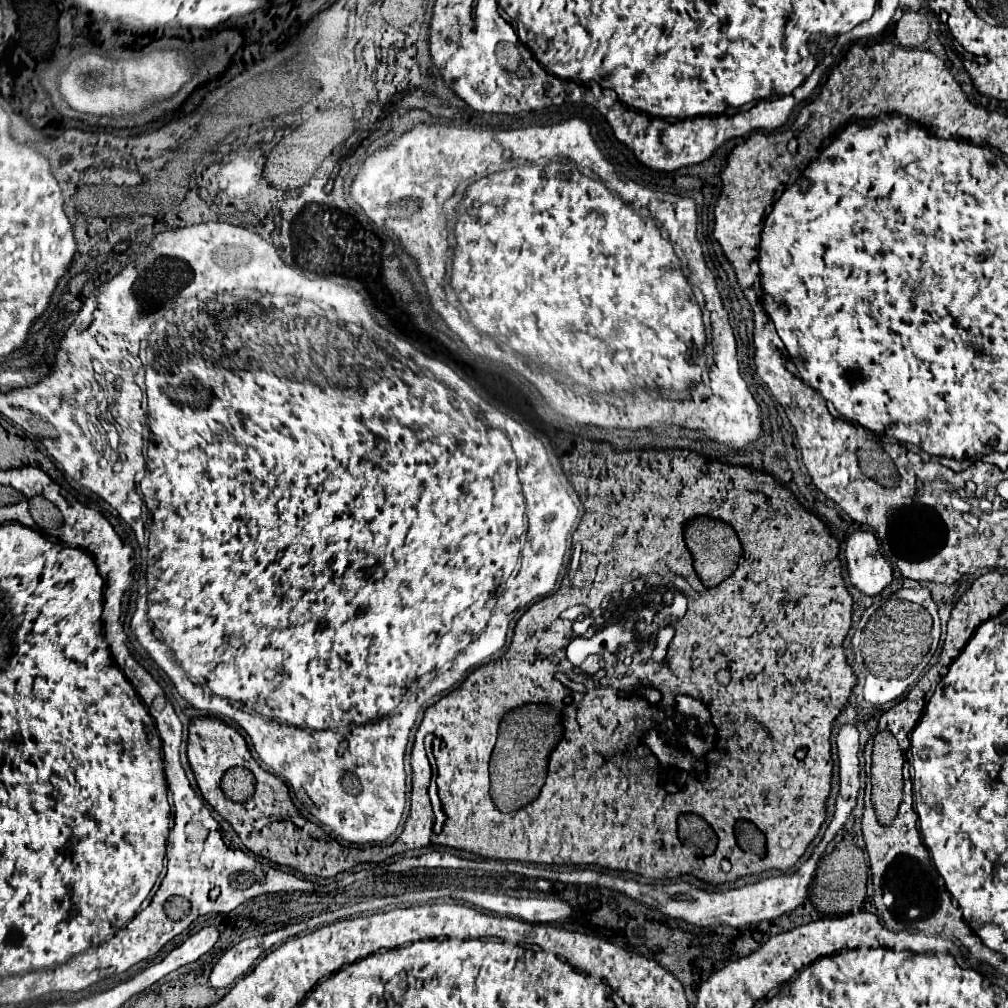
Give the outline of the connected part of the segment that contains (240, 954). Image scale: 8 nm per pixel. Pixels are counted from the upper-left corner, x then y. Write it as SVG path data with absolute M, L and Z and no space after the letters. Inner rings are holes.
M295 924L295 926L287 926L283 930L275 930L271 934L265 934L265 936L245 938L243 942L239 942L226 950L223 956L219 958L219 962L213 966L211 976L209 976L211 986L213 988L227 988L227 986L231 986L233 980L237 980L237 978L247 974L247 970L253 966L253 962L261 954L265 954L273 946L285 942L287 938L305 932L307 928L309 928L309 924Z

